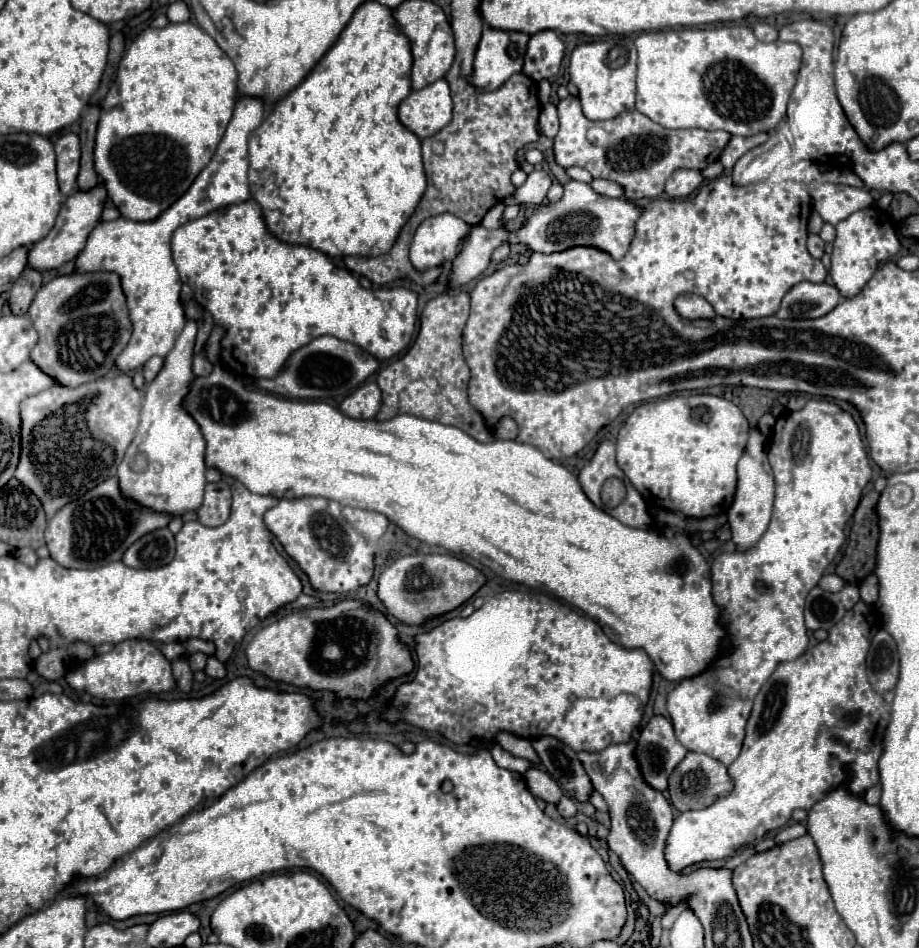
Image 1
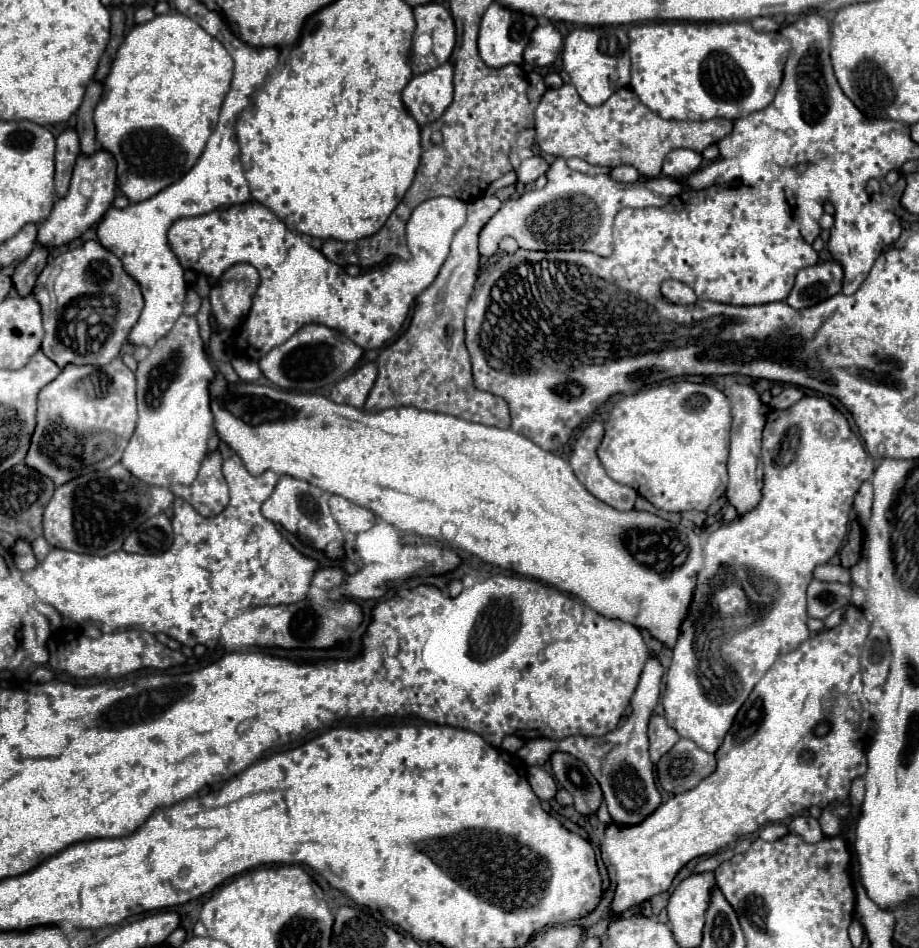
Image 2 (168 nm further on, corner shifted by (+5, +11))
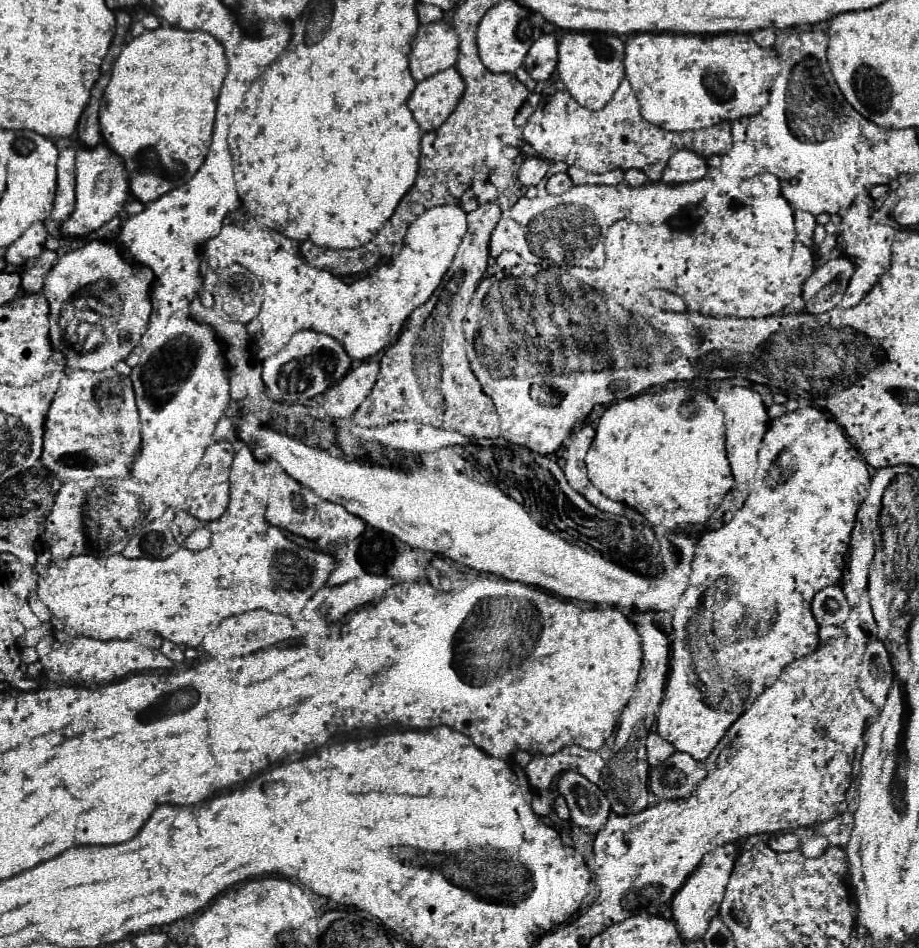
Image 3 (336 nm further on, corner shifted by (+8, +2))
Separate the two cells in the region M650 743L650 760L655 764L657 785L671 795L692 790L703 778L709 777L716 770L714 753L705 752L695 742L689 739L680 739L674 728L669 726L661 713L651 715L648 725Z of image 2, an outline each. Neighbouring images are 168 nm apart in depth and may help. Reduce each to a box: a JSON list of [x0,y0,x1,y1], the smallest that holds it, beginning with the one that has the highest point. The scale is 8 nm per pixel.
[[648,713,680,763],[655,739,716,795]]

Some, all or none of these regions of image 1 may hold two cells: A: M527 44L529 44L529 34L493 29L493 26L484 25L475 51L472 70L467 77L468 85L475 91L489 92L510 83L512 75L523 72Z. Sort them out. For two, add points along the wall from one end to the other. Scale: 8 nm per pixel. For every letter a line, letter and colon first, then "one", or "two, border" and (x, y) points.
A: one

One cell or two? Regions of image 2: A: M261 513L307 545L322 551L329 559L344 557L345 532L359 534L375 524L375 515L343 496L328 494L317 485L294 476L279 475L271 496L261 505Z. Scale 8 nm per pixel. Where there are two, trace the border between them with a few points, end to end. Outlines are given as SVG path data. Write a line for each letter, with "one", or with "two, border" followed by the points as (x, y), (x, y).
A: two, border (331, 494), (328, 497), (327, 505), (332, 518), (343, 533)

